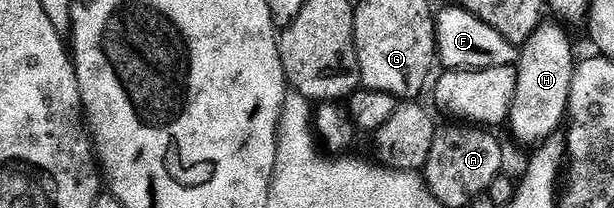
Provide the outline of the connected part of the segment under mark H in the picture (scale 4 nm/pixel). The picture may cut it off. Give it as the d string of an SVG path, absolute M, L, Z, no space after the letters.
M539 25L526 45L522 46L517 62L519 78L515 102L511 104L509 126L511 125L519 140L527 145L532 144L531 146L548 140L554 134L551 132L562 123L563 116L567 113L567 100L573 94L577 56L571 50L571 41L562 29L564 26L559 25Z

